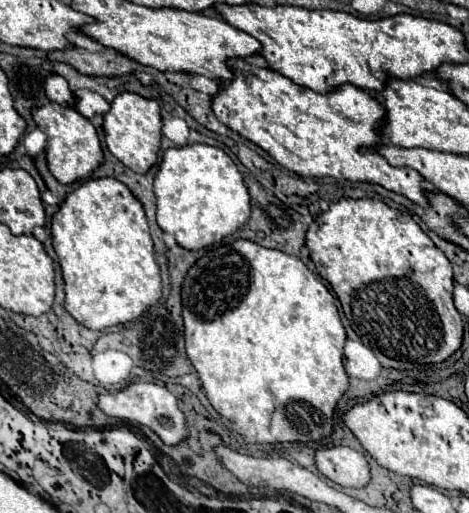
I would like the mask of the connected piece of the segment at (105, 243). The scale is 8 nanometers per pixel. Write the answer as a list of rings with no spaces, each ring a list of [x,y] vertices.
[[[115,178],[87,180],[77,190],[67,194],[51,220],[53,248],[65,280],[65,310],[83,326],[91,330],[105,330],[117,324],[131,322],[147,311],[161,298],[161,274],[155,262],[153,240],[141,202],[131,190]]]

